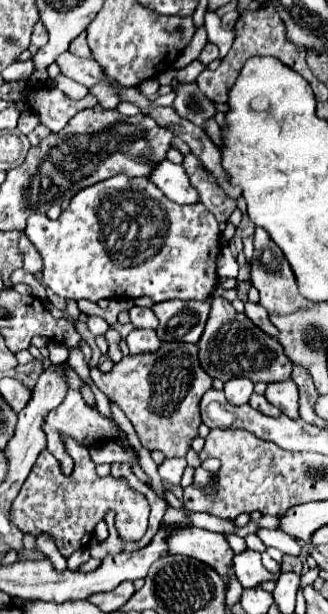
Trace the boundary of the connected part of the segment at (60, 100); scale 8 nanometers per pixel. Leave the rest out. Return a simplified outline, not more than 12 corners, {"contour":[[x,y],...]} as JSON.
{"contour":[[29,88],[27,102],[51,132],[79,110],[97,104],[93,94],[71,100],[59,88]]}

